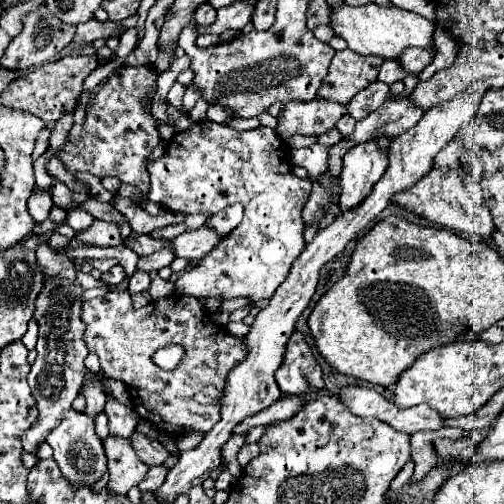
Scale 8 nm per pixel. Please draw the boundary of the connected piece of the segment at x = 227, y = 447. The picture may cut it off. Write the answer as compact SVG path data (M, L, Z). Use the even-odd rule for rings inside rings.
M233 435L233 437L223 445L223 463L227 463L227 469L229 469L229 473L231 473L235 479L239 479L239 475L241 475L241 471L243 471L243 467L241 467L239 461L237 461L237 453L239 453L239 449L245 445L245 439L247 439L247 435Z

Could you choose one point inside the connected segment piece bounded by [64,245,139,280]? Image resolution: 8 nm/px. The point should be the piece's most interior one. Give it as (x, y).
(126, 257)

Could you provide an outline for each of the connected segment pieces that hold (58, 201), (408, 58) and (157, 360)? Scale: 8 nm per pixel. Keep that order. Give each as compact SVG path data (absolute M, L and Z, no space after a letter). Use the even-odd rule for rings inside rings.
M63 183L53 185L53 187L51 187L51 193L53 193L53 197L55 197L55 205L59 205L59 207L63 207L63 209L75 209L75 207L77 207L77 205L71 201L71 199L73 199L71 191L69 191L67 187L63 187Z
M409 47L407 51L403 51L403 55L399 55L399 65L407 71L407 73L413 73L413 75L419 75L431 61L433 61L433 55L437 51L423 51L423 49L417 49L417 47Z
M169 345L169 347L159 349L159 351L153 355L153 363L159 365L161 369L165 369L165 371L171 371L173 367L177 367L177 363L181 361L181 357L183 357L183 347Z

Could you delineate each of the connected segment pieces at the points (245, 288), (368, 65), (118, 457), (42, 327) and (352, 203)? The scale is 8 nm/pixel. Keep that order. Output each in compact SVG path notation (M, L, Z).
M205 119L193 123L185 131L175 133L167 147L167 153L147 165L151 177L147 199L151 203L163 205L167 211L189 215L199 211L217 213L217 207L227 207L231 203L241 203L245 207L241 225L237 225L231 235L227 235L205 259L201 259L201 265L191 267L175 281L175 291L179 295L193 295L197 299L251 297L251 305L255 305L261 299L271 299L275 289L287 279L291 263L299 257L305 245L305 223L301 219L301 211L311 193L311 181L299 179L291 173L289 155L291 149L287 147L287 143L283 143L269 127L237 131L229 125L219 125Z
M351 49L337 51L319 89L319 97L347 105L357 91L377 81L381 63L383 59L377 55L355 55Z
M109 433L109 437L103 439L103 449L109 465L107 489L113 495L127 495L127 491L145 477L147 465L135 455L129 439L119 439L117 435Z
M49 277L43 283L43 291L37 295L35 299L35 315L33 321L37 321L39 325L39 341L37 341L37 359L31 365L29 371L29 387L31 387L31 395L37 401L37 409L39 409L39 417L37 421L23 433L21 441L23 441L23 449L29 453L37 451L37 445L45 441L45 437L51 433L51 429L55 425L59 425L59 419L63 419L63 413L71 409L73 399L79 395L81 383L83 383L83 375L85 375L85 365L83 359L87 357L87 345L83 339L83 321L81 321L81 305L83 305L83 287L77 281L69 281L65 277Z
M375 141L359 143L349 149L343 157L343 171L339 179L341 213L359 207L359 203L363 203L363 199L371 193L373 185L381 179L385 169L387 153L383 153Z

